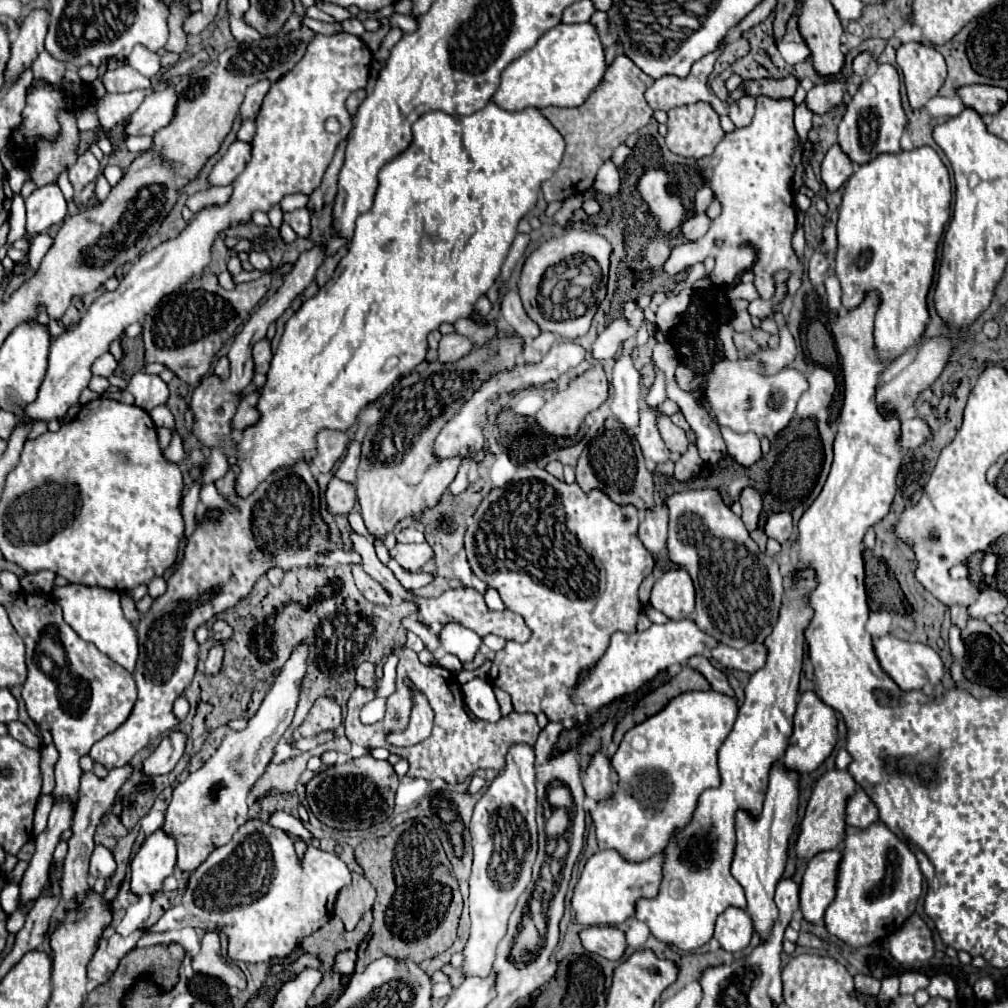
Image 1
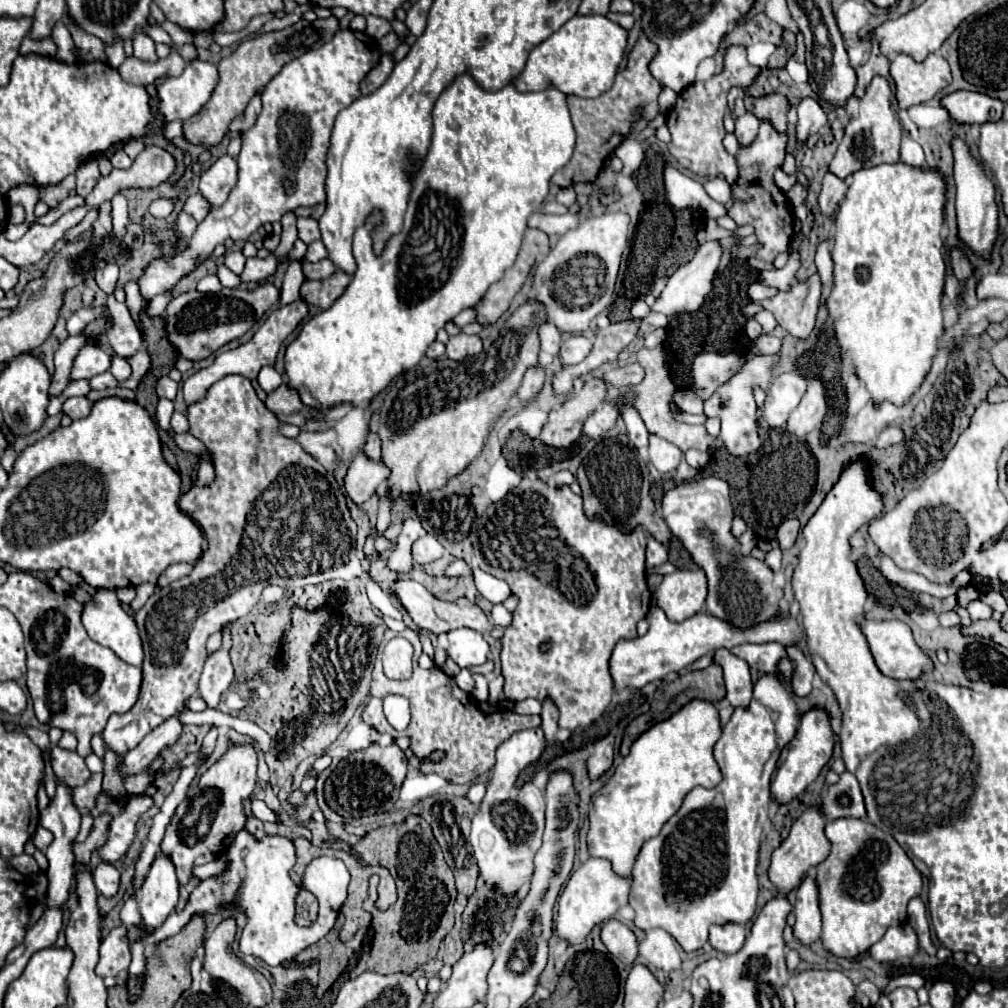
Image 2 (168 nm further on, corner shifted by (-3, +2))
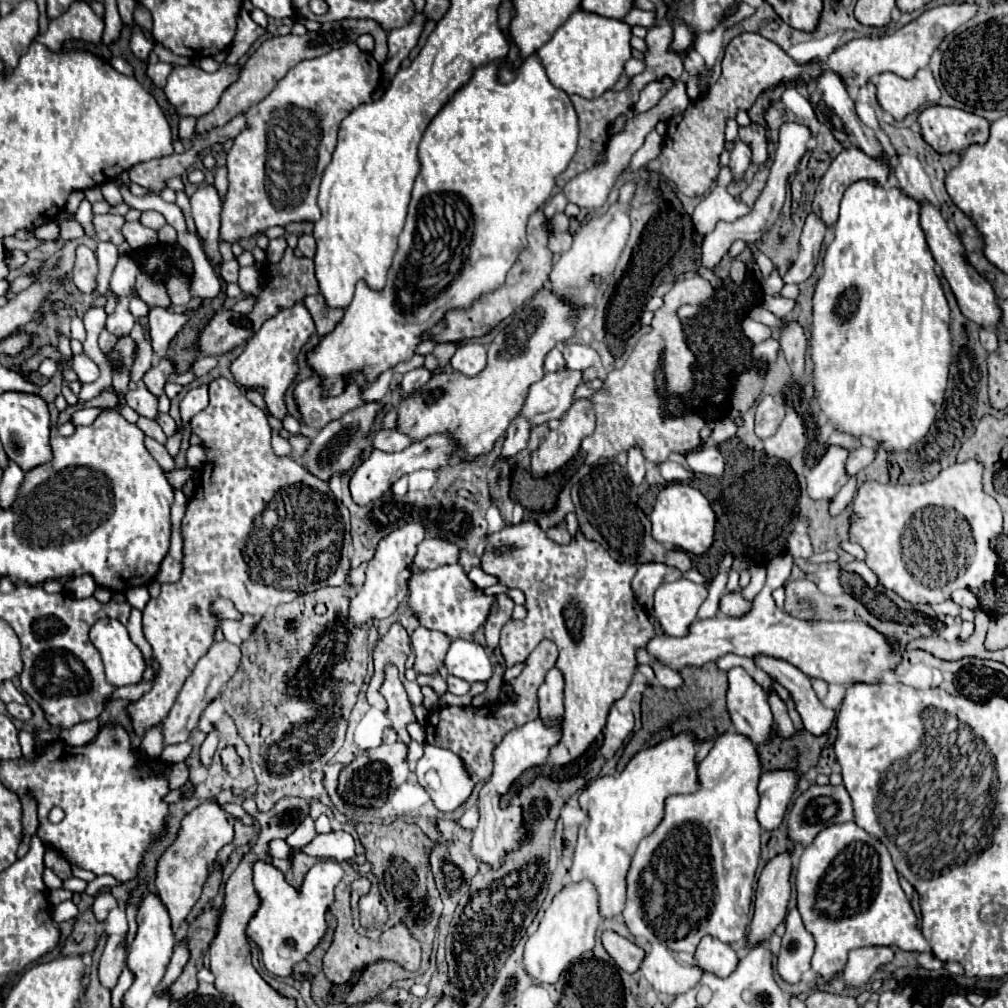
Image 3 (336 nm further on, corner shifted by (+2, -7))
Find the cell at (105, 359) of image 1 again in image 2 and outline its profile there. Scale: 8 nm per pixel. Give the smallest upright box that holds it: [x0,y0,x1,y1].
[70,345,110,381]

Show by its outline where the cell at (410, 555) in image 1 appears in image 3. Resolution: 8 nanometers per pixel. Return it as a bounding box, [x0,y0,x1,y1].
[413,538,459,572]

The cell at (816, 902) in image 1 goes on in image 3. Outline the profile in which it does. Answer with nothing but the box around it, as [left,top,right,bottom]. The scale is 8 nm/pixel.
[777,908,817,983]

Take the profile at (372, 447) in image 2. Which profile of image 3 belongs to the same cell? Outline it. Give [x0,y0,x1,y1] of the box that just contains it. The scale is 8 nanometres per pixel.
[373,430,411,452]

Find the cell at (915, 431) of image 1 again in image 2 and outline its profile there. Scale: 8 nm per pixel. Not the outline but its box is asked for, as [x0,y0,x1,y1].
[872,427,904,449]

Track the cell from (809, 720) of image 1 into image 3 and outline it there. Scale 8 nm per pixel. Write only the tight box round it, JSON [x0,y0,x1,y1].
[757,768,799,830]

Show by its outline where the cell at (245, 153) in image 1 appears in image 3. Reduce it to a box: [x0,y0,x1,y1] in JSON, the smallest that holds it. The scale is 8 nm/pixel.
[191,186,221,262]

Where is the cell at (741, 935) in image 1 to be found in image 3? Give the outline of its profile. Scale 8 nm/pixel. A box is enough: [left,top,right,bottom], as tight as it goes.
[695,936,739,978]

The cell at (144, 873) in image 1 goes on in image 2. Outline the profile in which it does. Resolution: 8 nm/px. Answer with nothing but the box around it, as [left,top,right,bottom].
[140,855,178,933]

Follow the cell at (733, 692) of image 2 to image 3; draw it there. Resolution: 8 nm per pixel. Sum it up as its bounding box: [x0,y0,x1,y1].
[727,668,773,744]

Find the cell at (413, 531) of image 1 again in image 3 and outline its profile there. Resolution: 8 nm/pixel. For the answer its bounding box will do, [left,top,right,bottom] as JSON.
[351,524,425,626]

